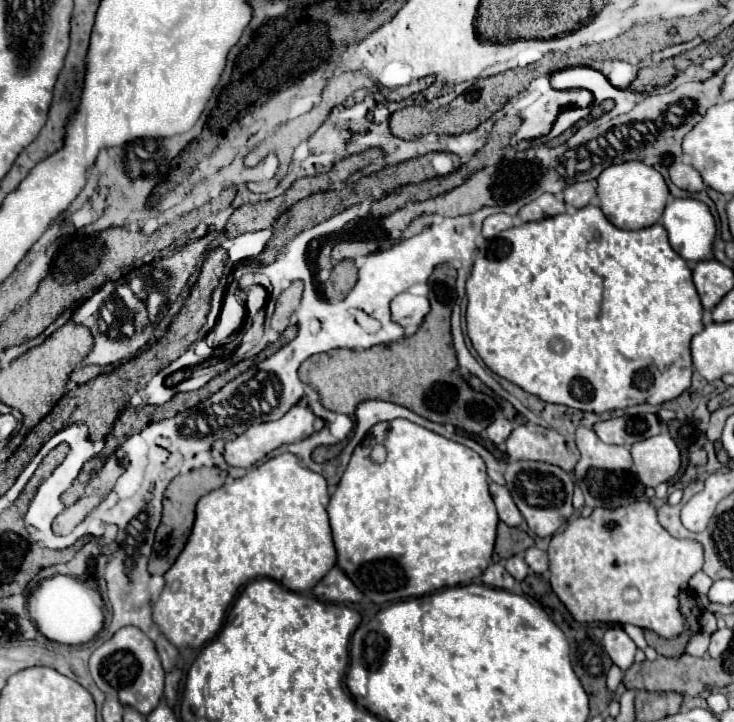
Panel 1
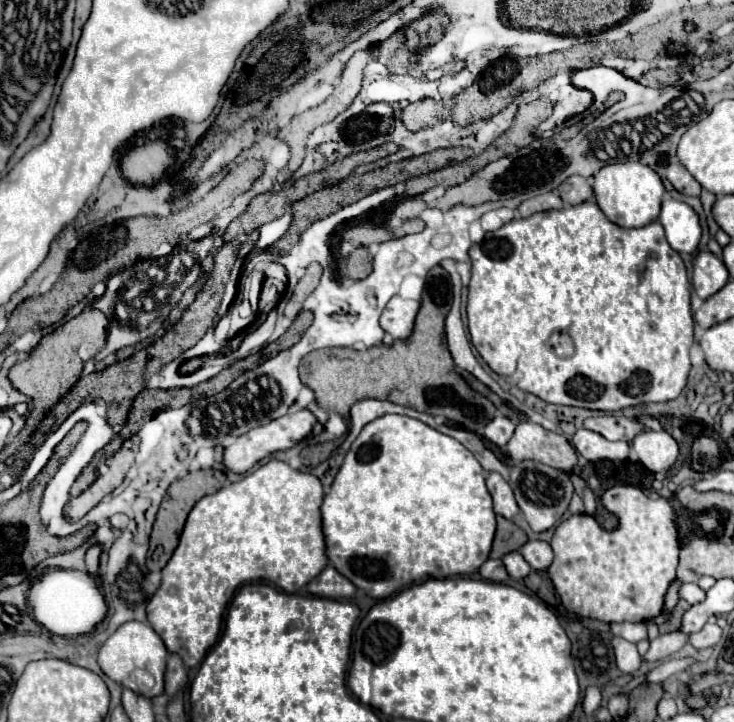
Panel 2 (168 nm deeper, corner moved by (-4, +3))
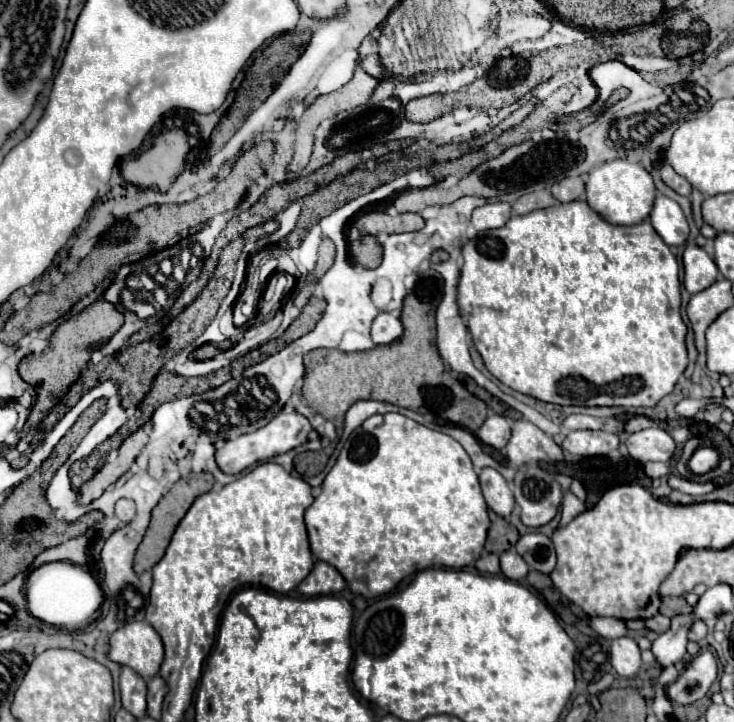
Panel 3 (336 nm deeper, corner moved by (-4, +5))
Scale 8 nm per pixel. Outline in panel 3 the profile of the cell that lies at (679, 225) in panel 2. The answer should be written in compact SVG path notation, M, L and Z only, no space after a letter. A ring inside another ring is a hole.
M657 195L649 219L651 219L653 229L659 233L659 237L669 247L673 247L673 245L677 247L677 245L685 243L685 239L689 235L689 225L687 225L687 219L685 219L681 207L673 199L669 199L665 195Z

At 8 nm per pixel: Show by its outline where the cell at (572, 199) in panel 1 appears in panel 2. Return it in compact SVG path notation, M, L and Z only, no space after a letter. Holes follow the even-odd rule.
M579 175L569 177L567 181L563 181L559 185L559 197L567 205L579 205L583 201L589 201L593 197L593 189L591 189L589 179L579 177Z

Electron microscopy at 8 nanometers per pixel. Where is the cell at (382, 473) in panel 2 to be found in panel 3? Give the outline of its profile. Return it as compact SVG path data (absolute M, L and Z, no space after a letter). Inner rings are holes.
M385 413L385 415L373 415L373 417L365 419L349 435L349 439L345 441L335 465L331 467L331 471L327 473L327 477L321 485L321 493L315 497L315 501L305 511L305 525L307 525L307 533L309 533L311 553L315 559L333 565L343 575L343 579L347 581L347 587L353 593L359 593L363 597L379 597L379 595L387 595L389 591L393 591L407 575L423 571L425 567L463 569L463 567L475 563L477 557L481 555L483 545L485 545L485 531L489 529L489 517L487 517L487 505L485 505L485 499L481 495L477 473L475 473L473 463L471 463L469 455L465 453L465 449L453 437L449 437L445 433L423 427L405 415Z

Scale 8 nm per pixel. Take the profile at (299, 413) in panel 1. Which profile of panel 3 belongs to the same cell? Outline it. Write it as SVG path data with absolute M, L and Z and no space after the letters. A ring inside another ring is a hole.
M291 411L291 413L279 413L277 417L273 417L265 427L253 431L253 433L247 433L247 435L239 435L237 439L229 439L225 441L225 445L221 449L217 449L215 453L215 461L219 465L219 469L223 473L229 473L229 475L237 475L241 471L245 471L247 467L259 463L259 461L265 461L265 459L271 459L275 455L281 455L281 453L287 453L291 449L295 449L299 445L297 441L297 435L303 427L303 421L305 417Z

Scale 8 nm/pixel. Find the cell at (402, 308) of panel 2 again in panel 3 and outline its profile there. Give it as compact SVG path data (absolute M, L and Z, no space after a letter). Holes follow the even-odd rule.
M381 313L371 325L371 341L375 345L389 345L395 339L399 339L403 333L401 319L391 313Z

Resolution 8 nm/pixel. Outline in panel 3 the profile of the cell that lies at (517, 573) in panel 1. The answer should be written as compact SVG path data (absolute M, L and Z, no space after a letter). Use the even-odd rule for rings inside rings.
M509 549L509 551L501 553L501 573L503 573L507 579L519 581L519 579L523 579L523 577L529 573L529 567L527 567L527 563L521 559L521 555L517 555L515 549Z

